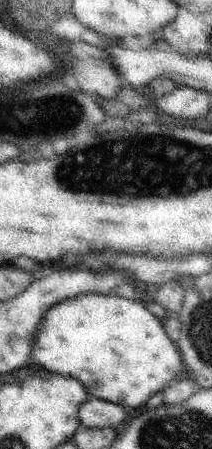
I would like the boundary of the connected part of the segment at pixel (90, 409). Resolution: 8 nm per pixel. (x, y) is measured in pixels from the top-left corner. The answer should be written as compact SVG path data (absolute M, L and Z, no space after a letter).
M90 396L79 407L78 416L85 428L116 428L127 419L126 410L122 405Z

